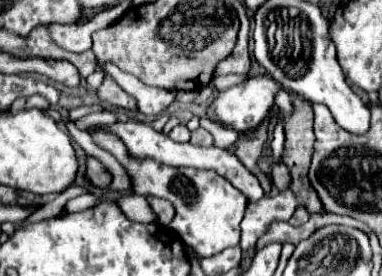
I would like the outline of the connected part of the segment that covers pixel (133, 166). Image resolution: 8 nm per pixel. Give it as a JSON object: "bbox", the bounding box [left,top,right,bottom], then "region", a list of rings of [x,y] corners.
{"bbox":[92,126,246,258],"region":[[[102,126],[92,128],[92,140],[110,152],[128,172],[132,182],[132,192],[144,198],[166,198],[174,204],[176,216],[170,222],[170,228],[178,234],[178,238],[194,248],[200,258],[214,256],[228,246],[236,246],[240,242],[240,220],[244,218],[246,210],[246,196],[234,188],[226,178],[218,176],[210,170],[196,170],[196,168],[182,168],[182,166],[166,166],[152,158],[132,158],[126,150],[124,142],[116,136],[106,132]]]}

